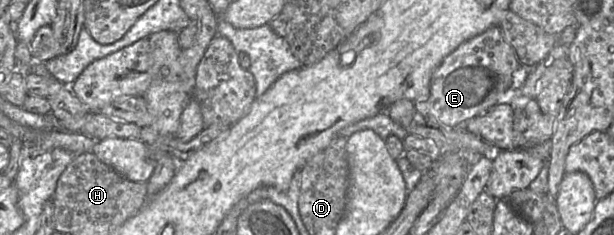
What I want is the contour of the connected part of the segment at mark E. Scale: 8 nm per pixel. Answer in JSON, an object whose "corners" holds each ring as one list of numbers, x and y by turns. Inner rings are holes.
{"corners":[[498,26,463,42,452,53,444,58,433,72,430,81,430,95,426,101,414,102,415,110,427,120,435,120,445,127,459,127,466,120,479,116,496,105,506,102,515,95,515,77,522,65,513,48,505,41]]}

